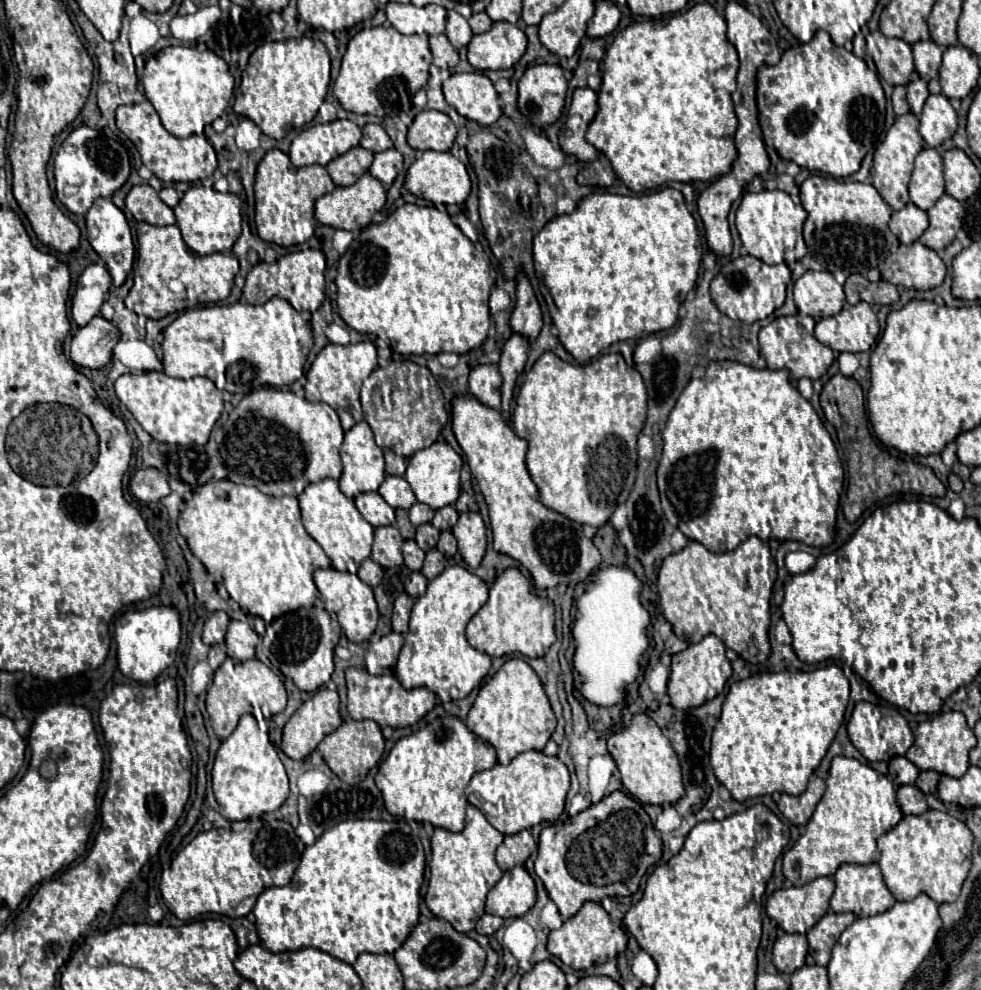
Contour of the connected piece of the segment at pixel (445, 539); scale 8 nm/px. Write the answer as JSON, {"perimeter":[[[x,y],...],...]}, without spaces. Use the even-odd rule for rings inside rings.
{"perimeter":[[[441,532],[441,538],[439,538],[439,544],[437,544],[437,550],[445,556],[445,558],[451,558],[455,556],[457,552],[457,540],[451,532]]]}

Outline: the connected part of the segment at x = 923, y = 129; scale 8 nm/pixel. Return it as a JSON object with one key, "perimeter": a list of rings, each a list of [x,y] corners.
{"perimeter":[[[929,96],[919,118],[919,132],[929,148],[939,148],[957,130],[957,112],[943,96]]]}

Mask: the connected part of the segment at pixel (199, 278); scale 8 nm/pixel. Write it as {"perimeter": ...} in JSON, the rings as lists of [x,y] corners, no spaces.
{"perimeter":[[[139,222],[137,224],[137,252],[139,252],[139,258],[137,258],[137,267],[134,270],[134,283],[124,303],[136,314],[147,316],[151,320],[159,320],[171,312],[195,308],[197,304],[213,304],[213,302],[225,300],[231,292],[233,278],[239,272],[239,262],[231,254],[221,254],[221,252],[209,254],[209,256],[193,254],[185,246],[177,226],[151,226],[151,224]]]}

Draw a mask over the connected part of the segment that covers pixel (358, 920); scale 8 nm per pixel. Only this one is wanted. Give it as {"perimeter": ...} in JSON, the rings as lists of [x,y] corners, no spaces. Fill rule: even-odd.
{"perimeter":[[[345,820],[343,824],[335,824],[335,828],[329,828],[327,832],[323,832],[323,836],[317,838],[317,842],[313,846],[307,846],[301,862],[295,870],[293,880],[283,886],[283,888],[267,888],[259,898],[257,904],[253,908],[253,914],[257,918],[255,926],[257,926],[257,934],[261,938],[261,944],[273,952],[291,952],[291,950],[301,950],[301,948],[317,948],[323,950],[347,964],[355,964],[357,956],[363,952],[371,952],[371,954],[393,954],[411,934],[411,930],[417,926],[419,920],[419,888],[423,882],[423,872],[425,872],[425,852],[423,846],[417,838],[417,834],[407,826],[407,822],[403,820],[395,820],[395,822],[385,822],[385,820]]]}

